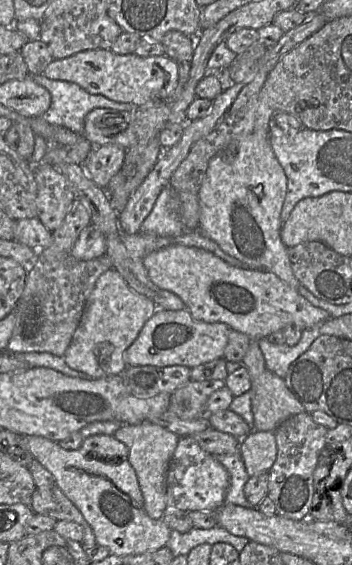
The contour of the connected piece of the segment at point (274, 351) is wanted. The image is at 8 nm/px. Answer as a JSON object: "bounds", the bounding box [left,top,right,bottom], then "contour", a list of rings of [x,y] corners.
{"bounds":[259,323,322,378],"contour":[[[317,323],[303,330],[300,340],[293,346],[285,343],[273,344],[266,337],[260,338],[259,347],[264,356],[266,368],[284,378],[289,366],[320,336],[321,325],[322,323]]]}

